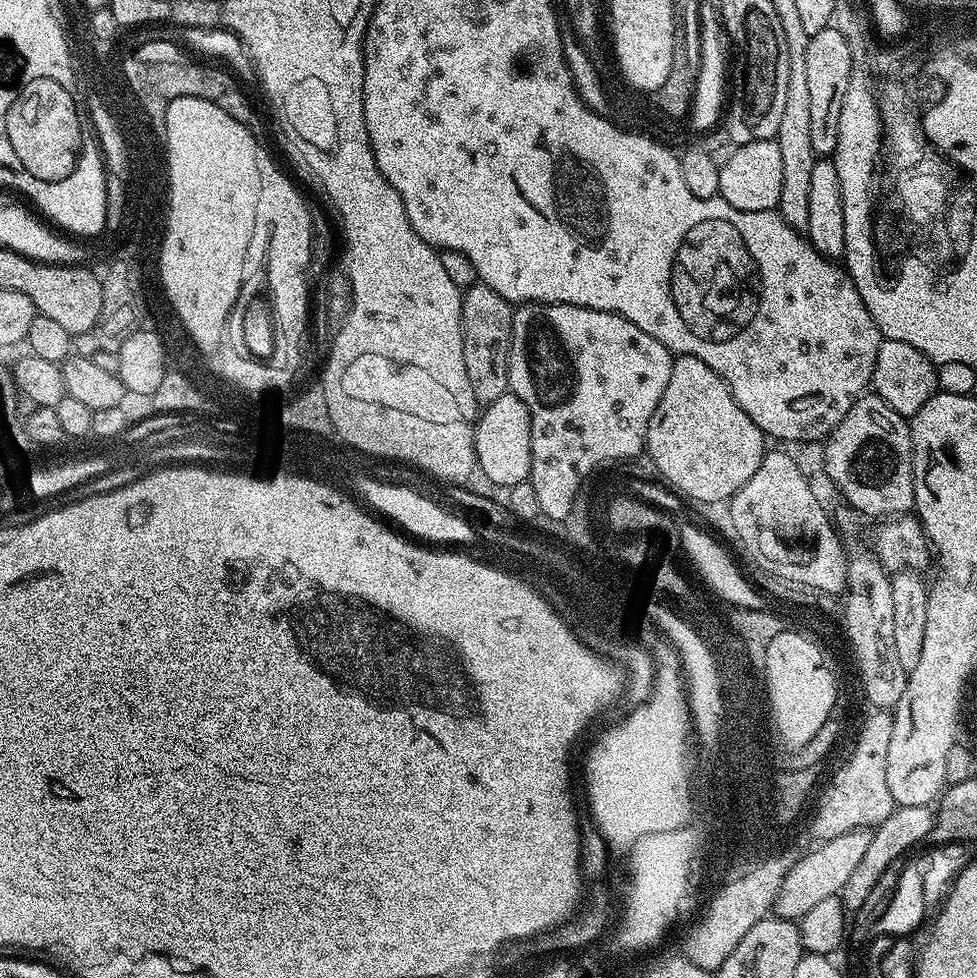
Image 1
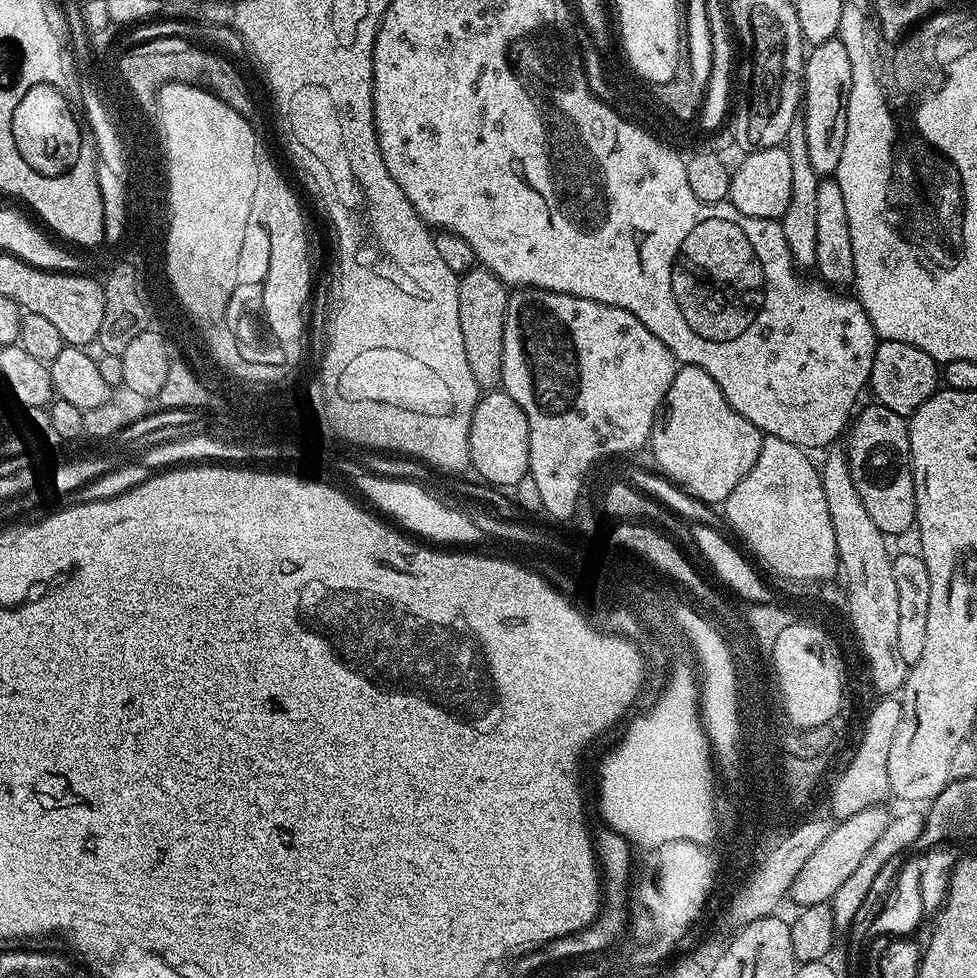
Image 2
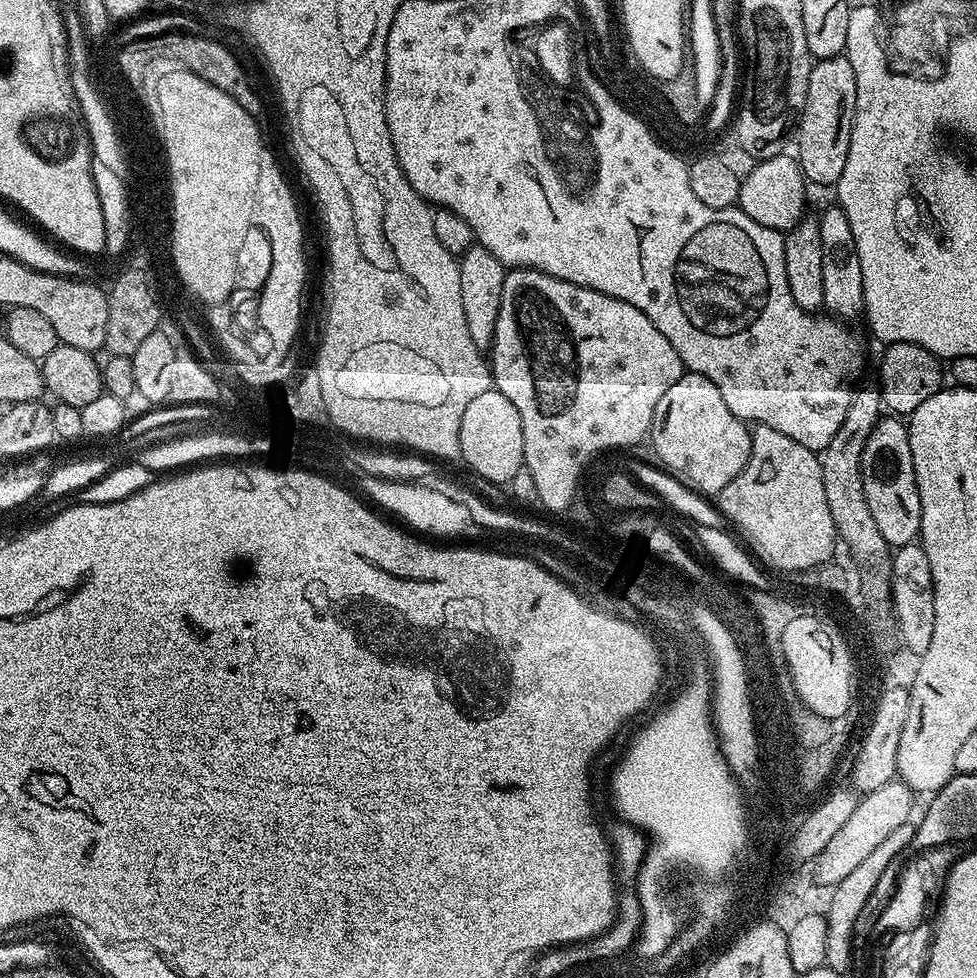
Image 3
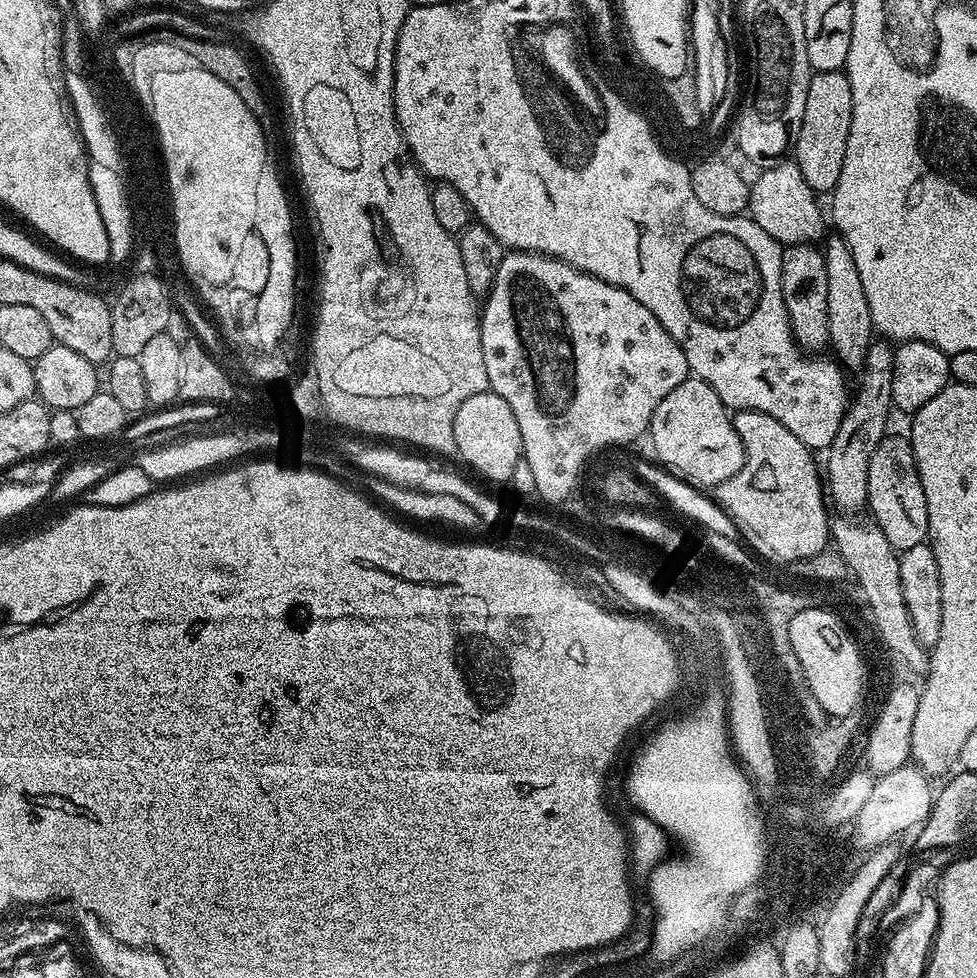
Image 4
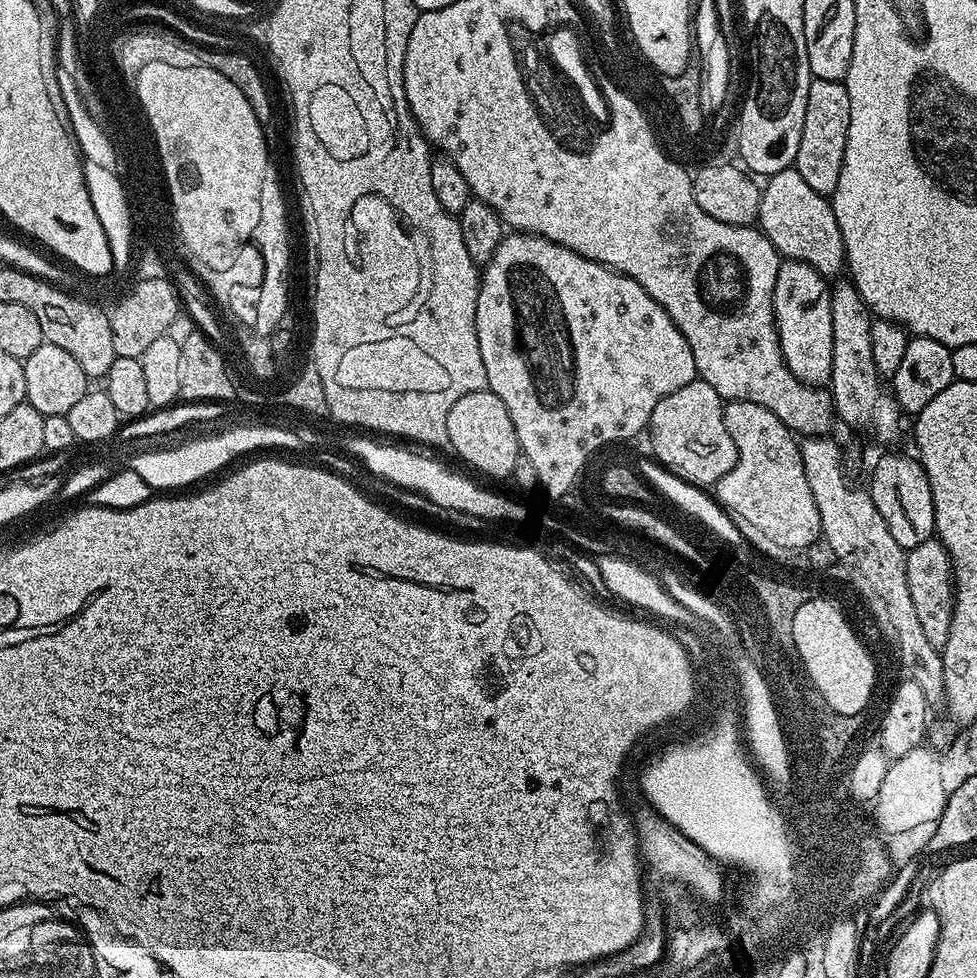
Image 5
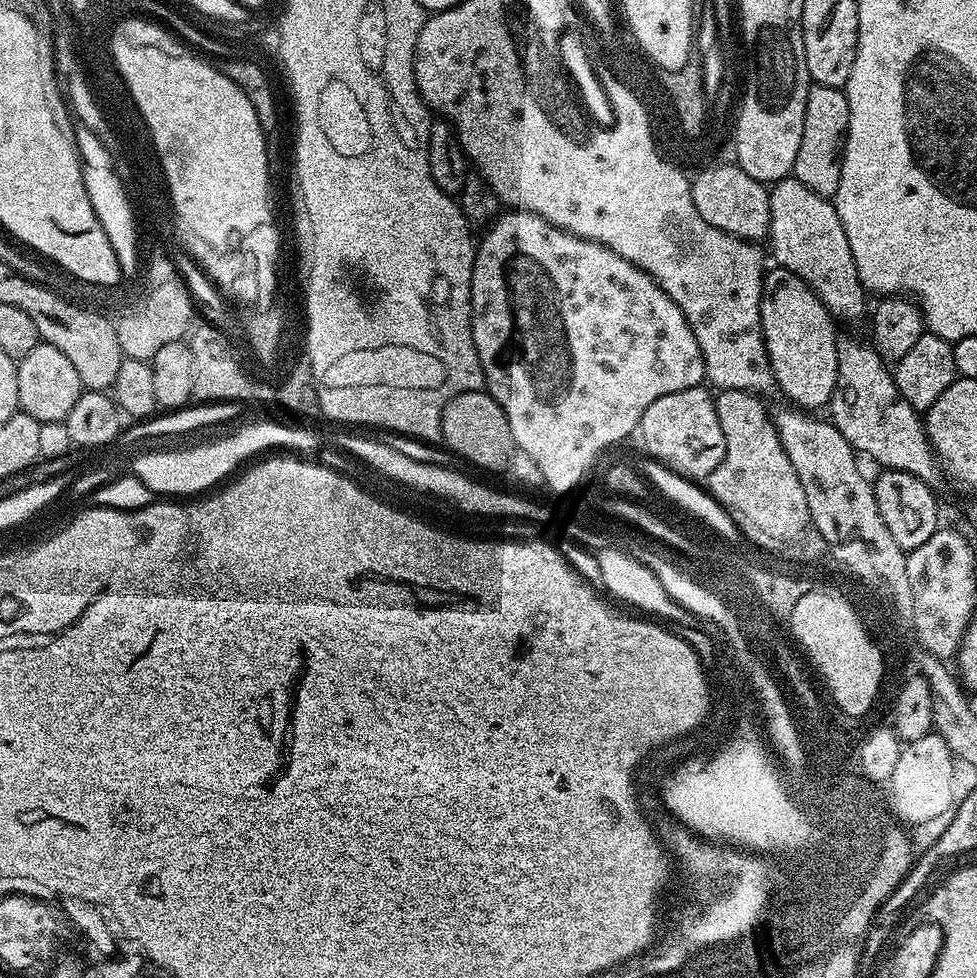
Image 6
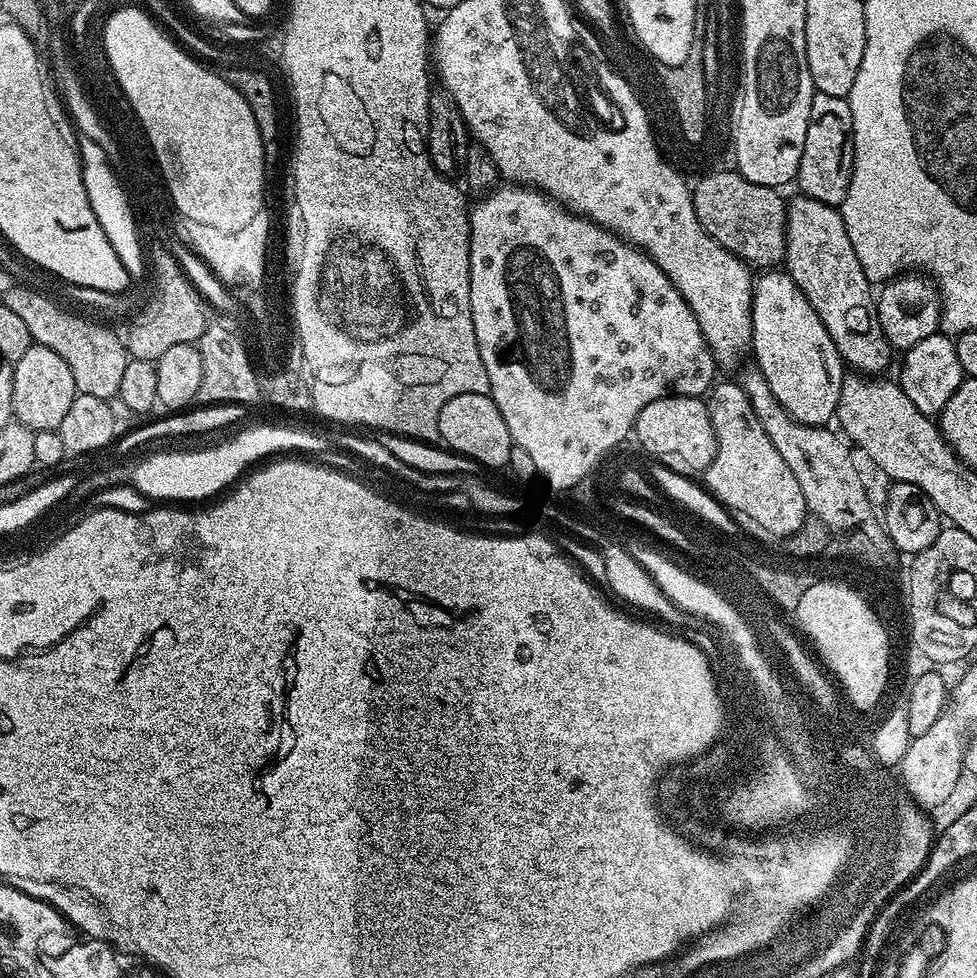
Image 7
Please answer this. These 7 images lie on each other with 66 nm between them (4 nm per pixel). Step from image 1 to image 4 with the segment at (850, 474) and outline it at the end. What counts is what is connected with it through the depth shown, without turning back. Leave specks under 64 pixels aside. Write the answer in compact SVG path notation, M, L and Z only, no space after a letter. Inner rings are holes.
M885 435L874 454L870 454L867 507L872 508L871 519L880 527L882 534L886 534L886 542L901 553L910 550L910 546L927 541L928 515L926 494L922 494L922 482L911 443L905 437L903 440L900 436L892 435Z

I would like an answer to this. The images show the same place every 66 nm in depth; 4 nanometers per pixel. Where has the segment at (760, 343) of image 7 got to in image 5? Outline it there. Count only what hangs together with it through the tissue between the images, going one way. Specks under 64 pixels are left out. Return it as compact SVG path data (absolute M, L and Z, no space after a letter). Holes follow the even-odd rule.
M781 259L778 278L774 278L772 313L776 319L776 333L784 355L784 365L802 384L824 386L832 378L834 350L834 322L830 318L832 289L829 281L814 266L801 260Z

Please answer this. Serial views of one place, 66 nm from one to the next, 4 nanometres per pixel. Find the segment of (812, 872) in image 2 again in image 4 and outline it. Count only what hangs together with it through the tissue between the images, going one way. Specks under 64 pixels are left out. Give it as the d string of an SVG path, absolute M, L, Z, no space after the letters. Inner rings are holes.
M905 766L879 777L875 781L870 798L867 799L866 804L861 808L857 849L871 850L881 848L887 840L894 839L895 836L902 834L910 826L923 825L924 821L932 813L932 801L934 799L934 788L931 788L928 784L931 784L929 777L925 776L915 766Z

